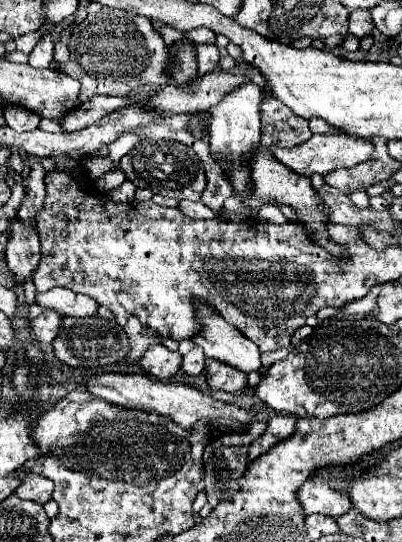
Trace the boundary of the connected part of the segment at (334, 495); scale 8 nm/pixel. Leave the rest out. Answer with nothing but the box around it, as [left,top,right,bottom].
[297,467,351,517]

